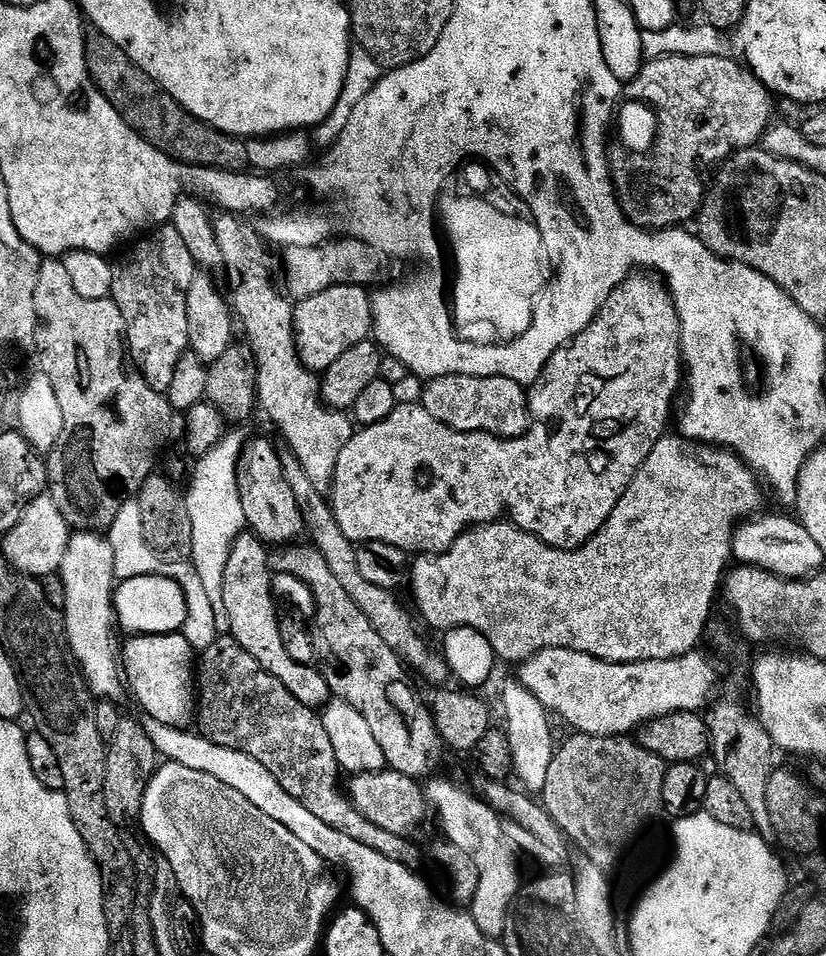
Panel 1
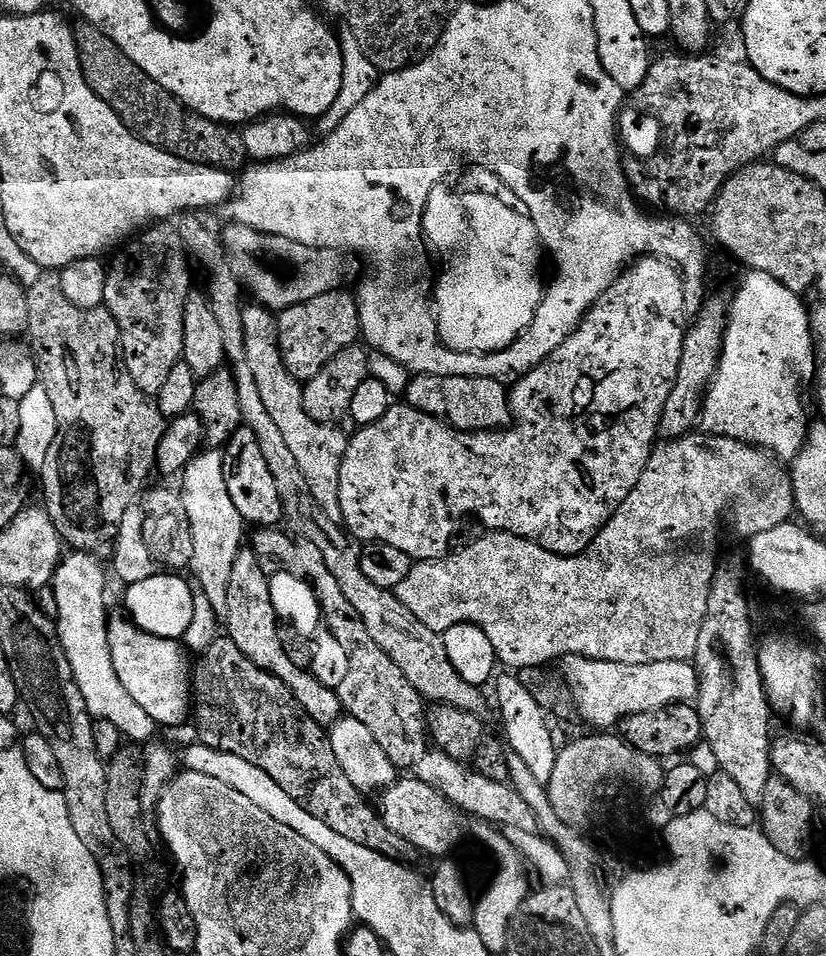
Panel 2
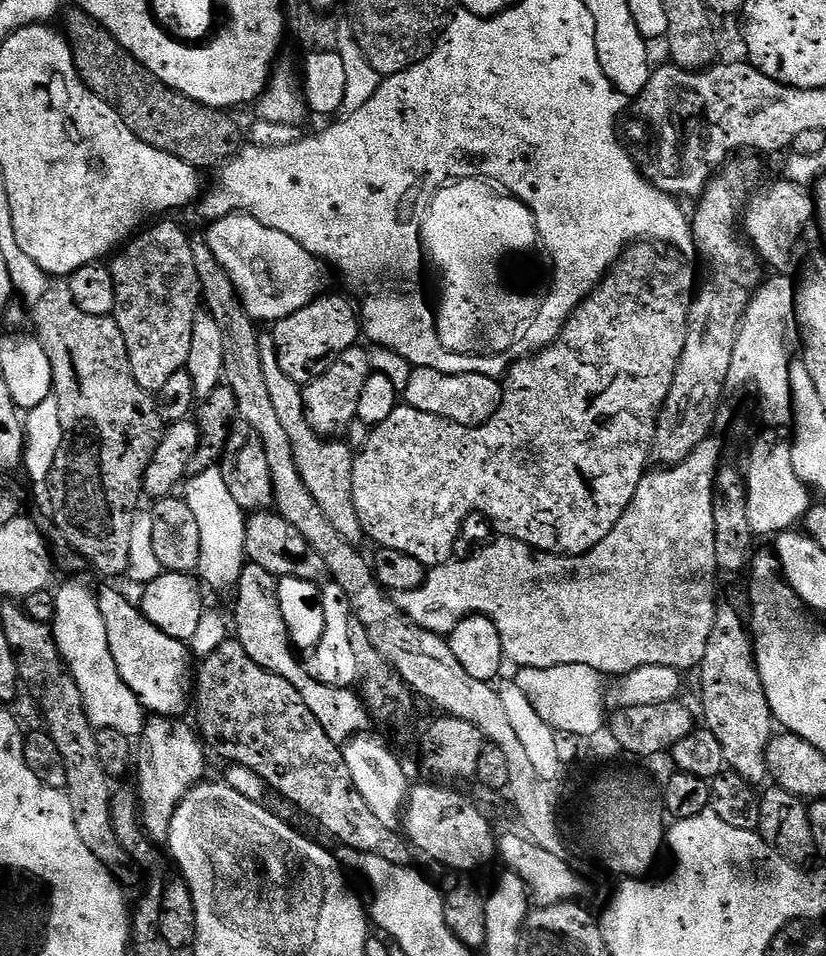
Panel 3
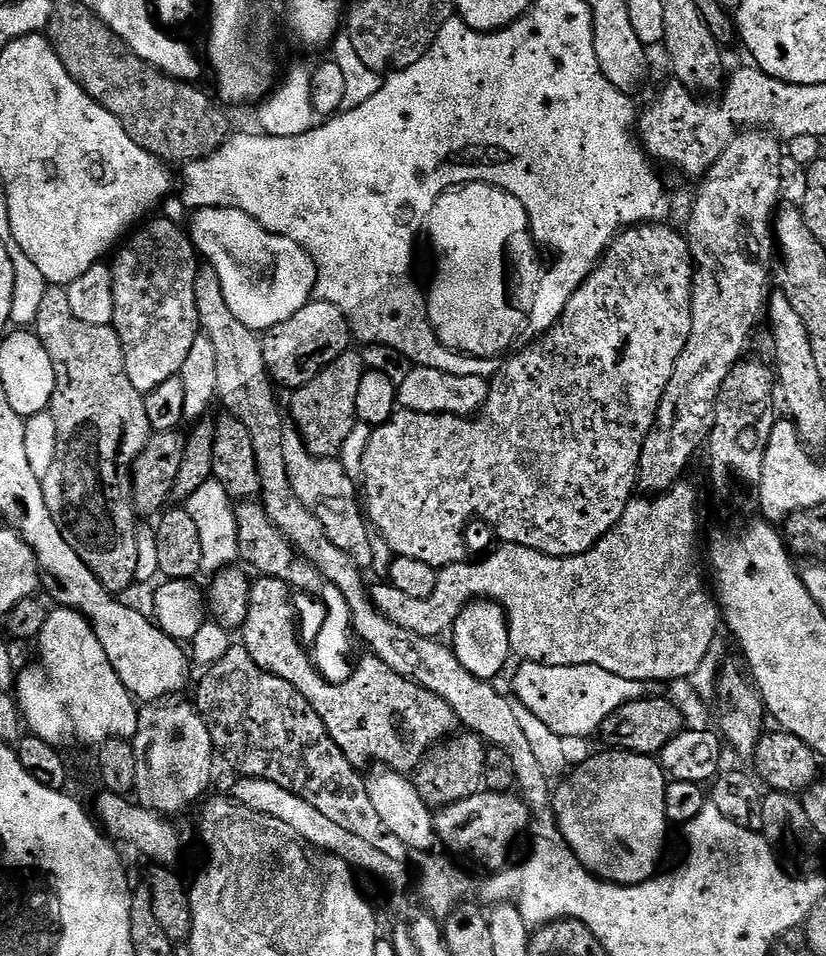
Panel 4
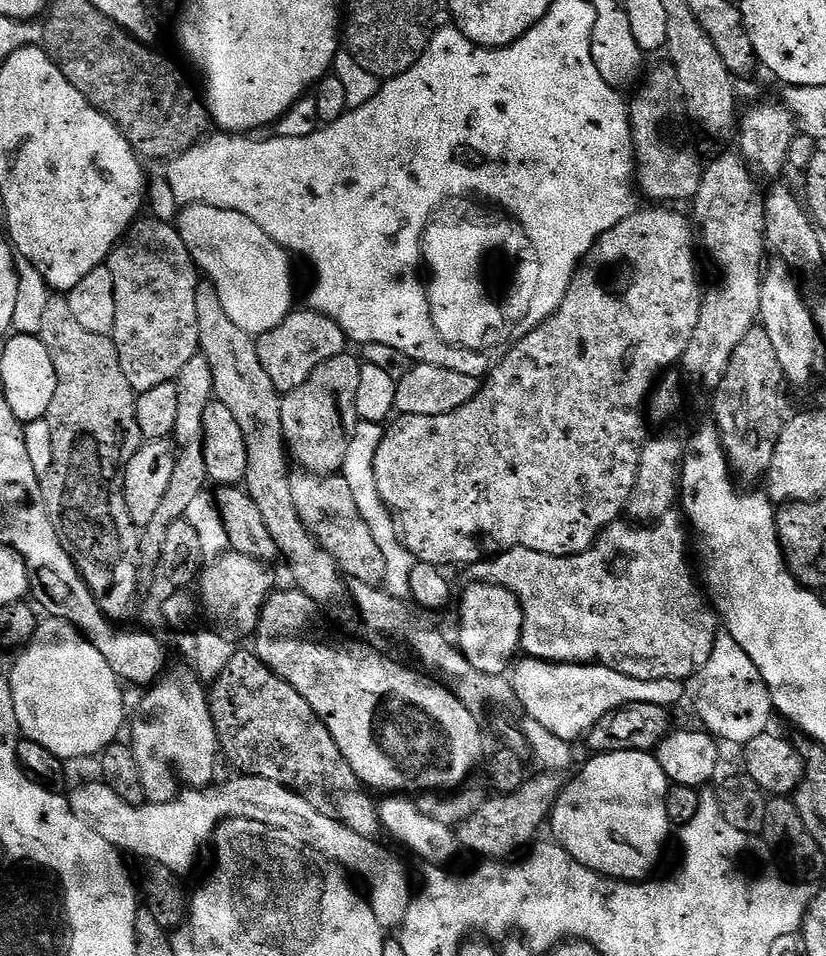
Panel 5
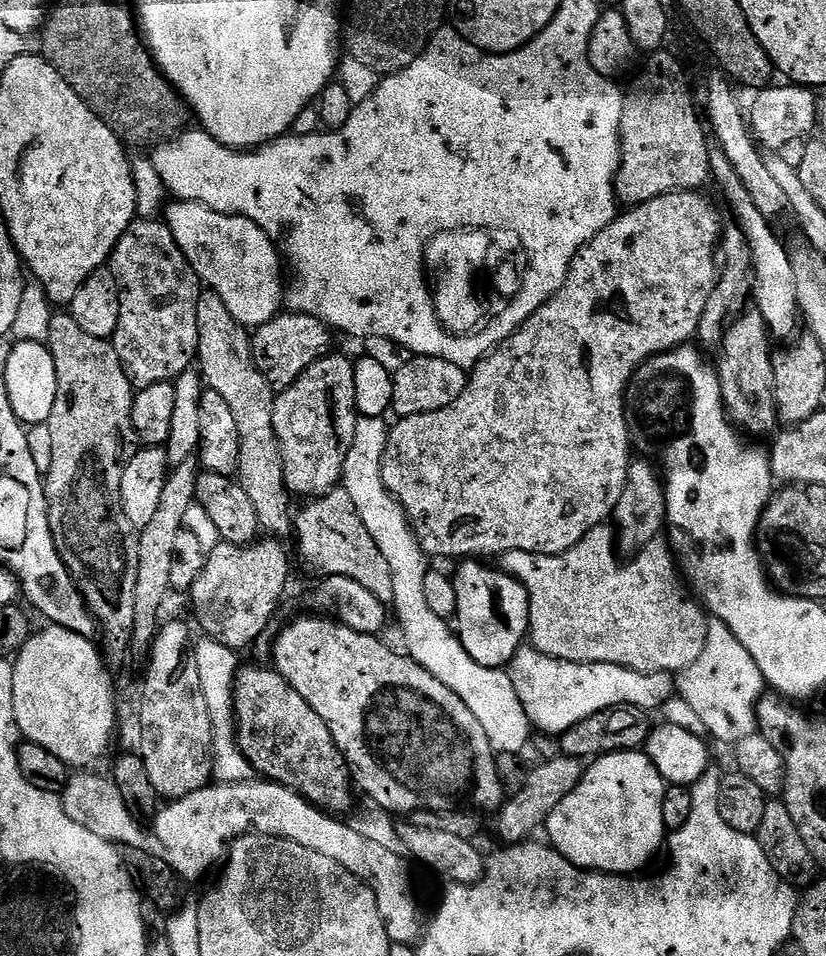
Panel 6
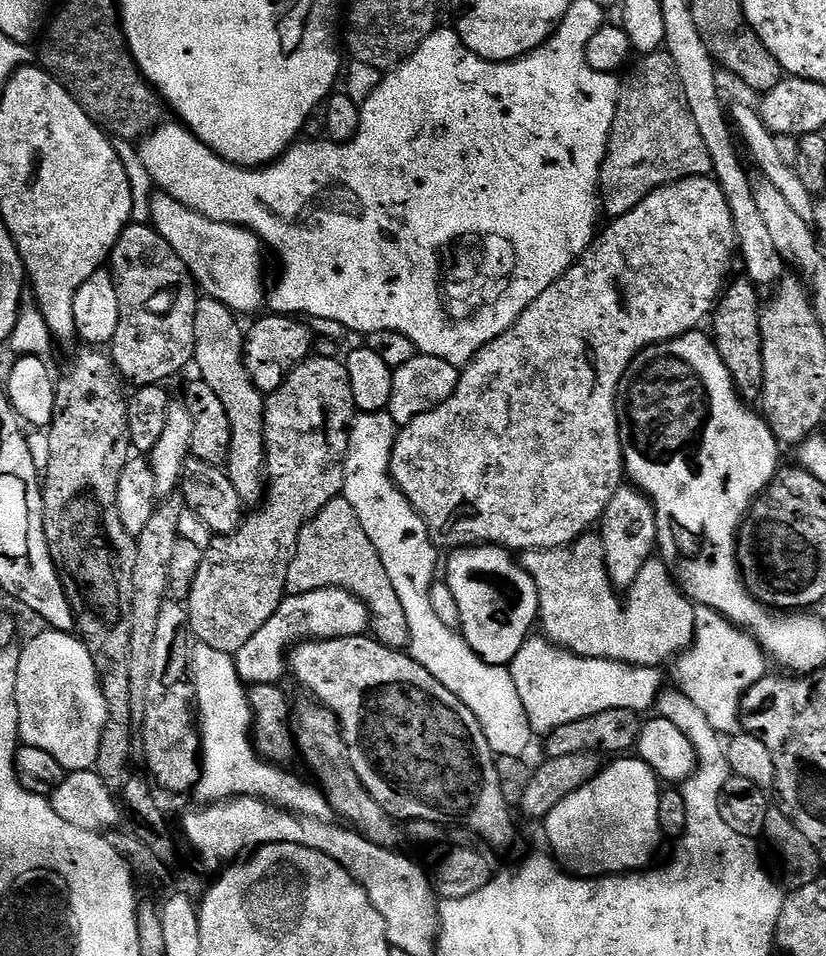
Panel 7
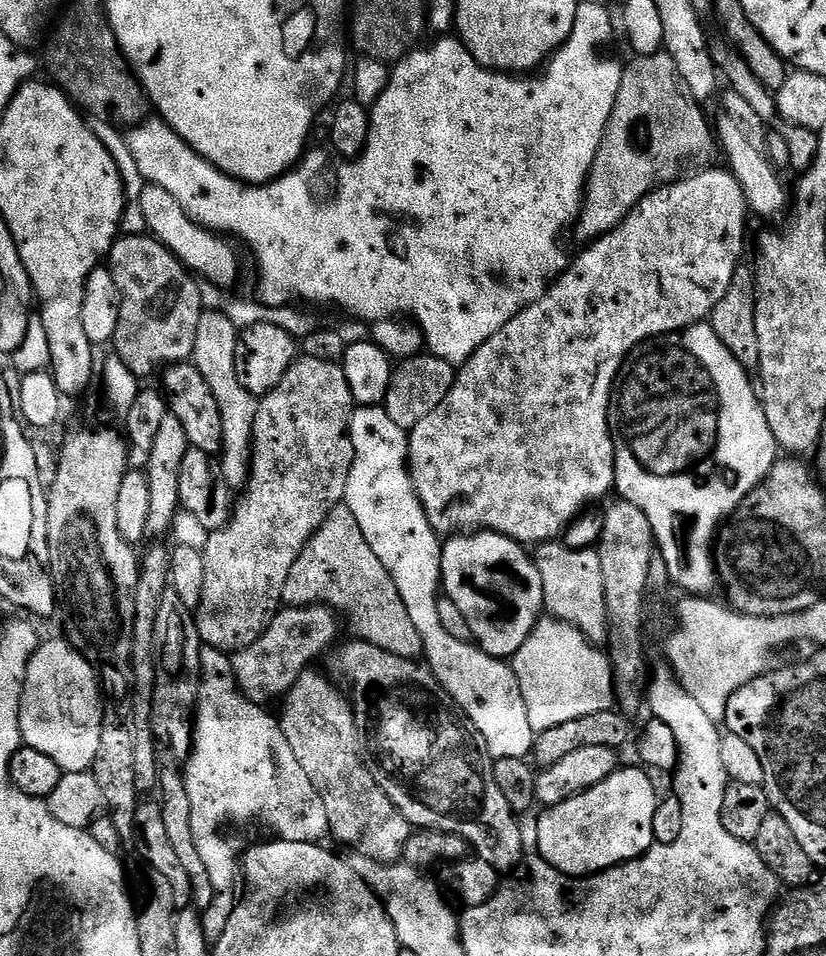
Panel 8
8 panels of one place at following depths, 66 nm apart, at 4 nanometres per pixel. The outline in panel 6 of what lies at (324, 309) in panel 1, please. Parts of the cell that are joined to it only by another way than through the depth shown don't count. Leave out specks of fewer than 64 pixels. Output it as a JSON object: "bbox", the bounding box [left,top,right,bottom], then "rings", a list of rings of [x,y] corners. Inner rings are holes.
{"bbox":[251,311,333,390],"rings":[[[285,311],[251,333],[254,362],[258,370],[262,370],[262,378],[270,382],[273,390],[289,388],[294,386],[294,382],[298,382],[298,378],[302,378],[302,374],[312,363],[329,355],[331,335],[333,333],[328,325],[318,318],[301,312]]]}

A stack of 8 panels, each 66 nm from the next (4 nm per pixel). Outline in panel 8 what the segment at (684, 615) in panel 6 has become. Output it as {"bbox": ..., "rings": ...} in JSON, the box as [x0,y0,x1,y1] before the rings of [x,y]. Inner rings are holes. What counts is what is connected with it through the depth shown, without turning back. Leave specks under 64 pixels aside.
{"bbox":[535,542,608,642],"rings":[[[549,542],[535,549],[538,574],[542,574],[545,609],[553,617],[572,624],[591,642],[608,639],[606,590],[602,590],[602,562],[596,548],[570,548],[563,542]]]}

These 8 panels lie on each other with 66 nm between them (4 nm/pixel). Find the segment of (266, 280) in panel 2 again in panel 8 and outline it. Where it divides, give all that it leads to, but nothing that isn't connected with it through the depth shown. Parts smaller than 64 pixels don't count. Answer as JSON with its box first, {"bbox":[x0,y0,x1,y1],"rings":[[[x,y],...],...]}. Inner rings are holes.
{"bbox":[140,184,240,288],"rings":[[[157,184],[145,186],[140,201],[148,232],[164,243],[184,263],[189,272],[195,274],[201,281],[217,284],[220,288],[233,287],[232,283],[240,276],[240,256],[236,253],[237,245],[231,239],[195,224],[186,214],[186,210],[182,210],[178,198],[162,190],[162,186]]]}

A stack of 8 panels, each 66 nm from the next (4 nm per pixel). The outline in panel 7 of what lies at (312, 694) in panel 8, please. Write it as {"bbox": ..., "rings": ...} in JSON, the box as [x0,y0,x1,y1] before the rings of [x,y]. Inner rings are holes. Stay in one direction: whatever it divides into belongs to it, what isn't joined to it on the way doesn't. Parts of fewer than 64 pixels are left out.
{"bbox":[294,702,393,845],"rings":[[[319,702],[307,703],[297,703],[294,708],[294,739],[299,755],[302,760],[304,756],[305,762],[316,771],[315,783],[323,789],[333,813],[365,839],[387,845],[392,836],[393,817],[378,802],[374,802],[366,786],[362,786],[358,774],[354,774],[348,762],[348,749],[344,747],[344,738],[340,734],[340,724],[334,713]]]}

